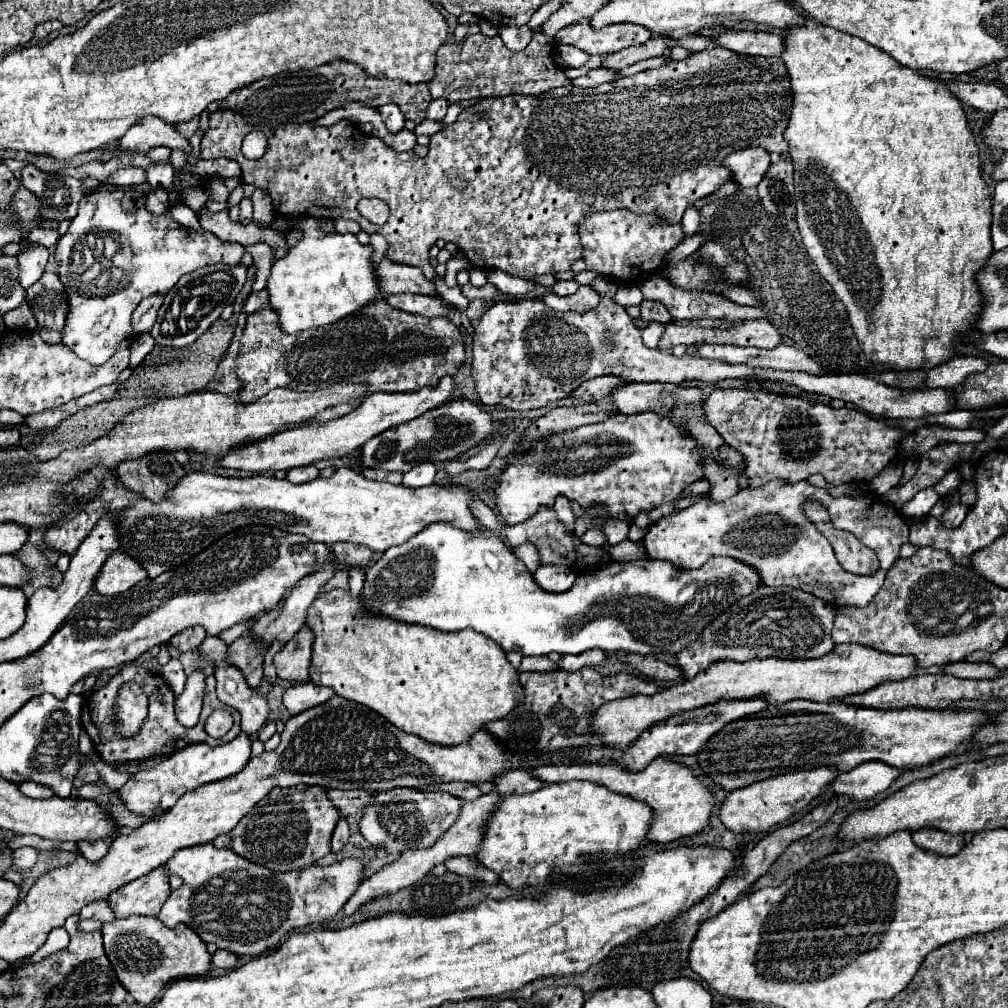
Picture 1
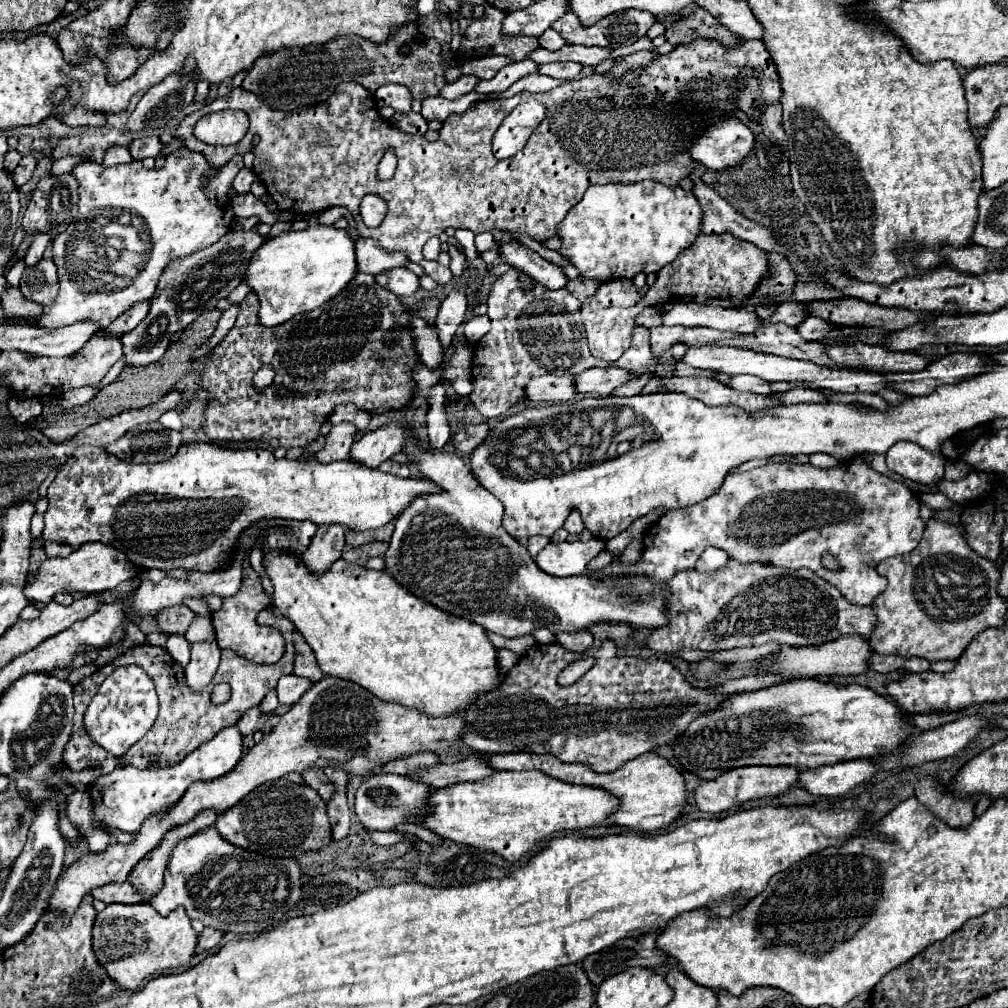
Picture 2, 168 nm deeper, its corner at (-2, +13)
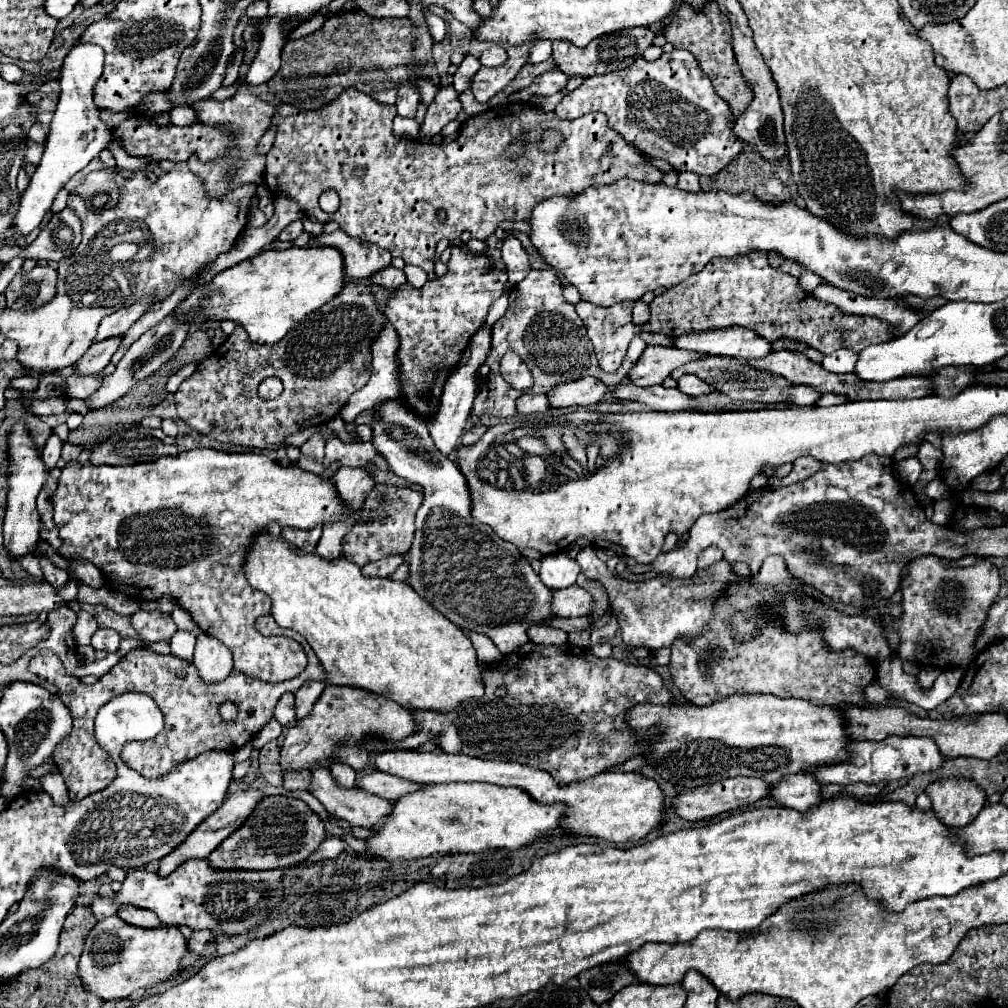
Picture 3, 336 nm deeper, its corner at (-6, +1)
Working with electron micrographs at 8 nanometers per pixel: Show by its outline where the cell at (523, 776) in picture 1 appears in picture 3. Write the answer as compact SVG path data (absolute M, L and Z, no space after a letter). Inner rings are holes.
M374 771L374 773L368 773L368 775L360 777L356 781L356 787L364 789L364 791L370 791L370 793L376 793L376 795L380 795L384 799L390 799L390 801L398 801L406 793L420 791L426 785L416 785L412 781L404 781L402 777L392 777L390 773Z

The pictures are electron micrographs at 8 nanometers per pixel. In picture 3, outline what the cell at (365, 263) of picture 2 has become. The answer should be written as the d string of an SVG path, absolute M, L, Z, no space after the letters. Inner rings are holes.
M334 231L330 235L322 233L318 239L324 247L336 247L344 253L344 271L348 277L368 279L372 273L392 265L392 255L386 249L380 249L368 241L356 241L344 231Z

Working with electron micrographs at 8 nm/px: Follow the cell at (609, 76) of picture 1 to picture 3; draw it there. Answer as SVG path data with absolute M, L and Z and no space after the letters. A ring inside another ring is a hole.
M550 71L550 73L542 73L534 79L534 83L526 89L520 89L518 93L512 93L512 101L528 101L530 95L540 93L540 95L554 95L558 91L562 91L568 83L568 77L560 71Z

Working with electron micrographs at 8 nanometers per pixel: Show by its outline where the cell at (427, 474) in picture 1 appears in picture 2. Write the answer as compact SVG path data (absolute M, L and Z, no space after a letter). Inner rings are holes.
M440 381L428 391L428 413L426 413L426 429L428 437L432 437L432 449L442 449L450 441L450 425L446 415L446 385Z

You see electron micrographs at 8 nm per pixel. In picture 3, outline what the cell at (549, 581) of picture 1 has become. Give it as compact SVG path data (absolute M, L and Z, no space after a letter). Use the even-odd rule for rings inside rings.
M566 553L546 555L540 565L540 579L552 591L574 585L578 573L580 573L580 565L574 559L570 559Z

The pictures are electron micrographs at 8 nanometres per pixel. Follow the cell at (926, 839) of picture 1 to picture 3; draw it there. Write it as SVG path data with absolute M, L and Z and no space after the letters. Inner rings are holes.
M942 779L930 783L924 791L938 819L948 827L966 827L984 807L984 791L966 779Z

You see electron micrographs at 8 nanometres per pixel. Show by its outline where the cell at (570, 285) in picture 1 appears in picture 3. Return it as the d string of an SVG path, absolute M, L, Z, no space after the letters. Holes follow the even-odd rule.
M514 237L504 241L502 259L506 263L506 273L508 273L510 285L516 285L518 281L522 281L528 275L528 271L532 269L522 243L518 239L514 239Z

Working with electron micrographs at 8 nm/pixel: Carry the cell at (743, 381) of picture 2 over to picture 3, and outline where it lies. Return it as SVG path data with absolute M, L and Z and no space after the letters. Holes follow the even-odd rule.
M686 373L678 379L678 387L688 393L688 395L710 395L710 393L720 393L714 389L714 385L706 385L706 381L700 381L700 377Z

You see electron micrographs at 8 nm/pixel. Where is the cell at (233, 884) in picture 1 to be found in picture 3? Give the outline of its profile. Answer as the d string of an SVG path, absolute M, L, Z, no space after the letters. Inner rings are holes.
M192 859L180 865L176 871L172 871L168 877L158 879L156 873L148 873L144 869L134 869L126 875L122 889L114 899L100 899L96 897L92 903L94 917L106 919L110 915L116 915L120 905L136 905L142 909L154 911L162 925L188 925L194 931L208 929L212 933L226 933L226 935L238 935L248 929L260 927L264 921L274 917L278 913L278 905L284 901L284 883L282 883L284 871L244 871L244 869L212 869L208 865L208 859Z

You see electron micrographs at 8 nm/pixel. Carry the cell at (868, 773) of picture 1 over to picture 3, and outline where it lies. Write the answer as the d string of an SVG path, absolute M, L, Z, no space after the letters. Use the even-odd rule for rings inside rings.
M796 773L776 783L772 787L772 797L784 807L792 807L796 811L808 811L812 807L818 807L824 801L822 787L824 785L816 781L814 775Z

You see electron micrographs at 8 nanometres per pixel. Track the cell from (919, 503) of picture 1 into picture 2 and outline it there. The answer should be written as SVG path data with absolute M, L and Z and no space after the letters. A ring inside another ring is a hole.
M898 441L885 457L890 471L910 481L934 485L944 475L946 457L936 451L926 451L910 441Z

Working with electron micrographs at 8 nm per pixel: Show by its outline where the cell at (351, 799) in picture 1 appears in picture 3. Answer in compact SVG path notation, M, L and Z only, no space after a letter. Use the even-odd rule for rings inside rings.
M308 769L302 771L288 771L284 775L284 787L286 791L300 791L300 789L308 789L312 783L312 773Z

